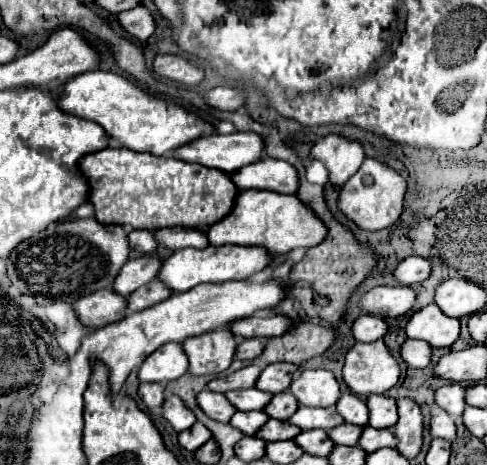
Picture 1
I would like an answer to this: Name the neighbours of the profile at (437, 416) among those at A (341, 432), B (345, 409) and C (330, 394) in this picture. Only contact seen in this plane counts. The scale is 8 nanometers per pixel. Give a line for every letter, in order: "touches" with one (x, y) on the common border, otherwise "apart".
A: apart
B: apart
C: apart

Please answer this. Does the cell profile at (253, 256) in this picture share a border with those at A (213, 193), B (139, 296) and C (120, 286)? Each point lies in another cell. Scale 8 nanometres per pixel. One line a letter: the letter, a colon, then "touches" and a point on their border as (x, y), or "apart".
A: apart
B: touches (165, 284)
C: touches (159, 267)

